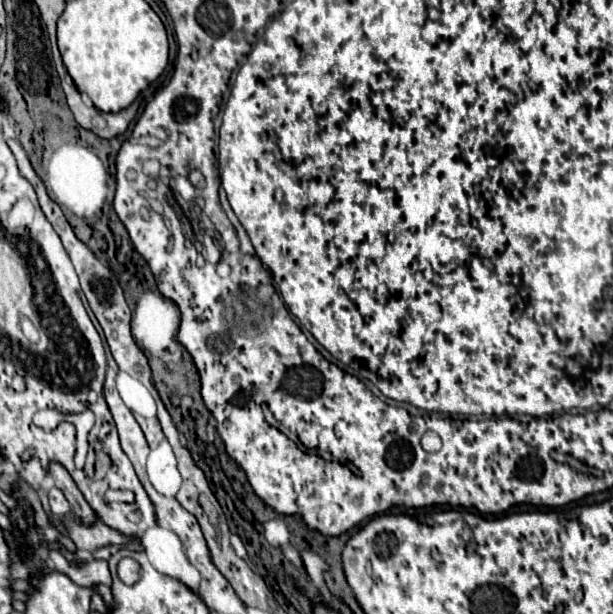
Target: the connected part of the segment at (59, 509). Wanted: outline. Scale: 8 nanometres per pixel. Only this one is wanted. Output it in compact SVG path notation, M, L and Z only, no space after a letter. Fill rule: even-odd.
M59 488L49 490L49 506L51 506L51 512L55 516L65 516L65 514L71 512L69 502L67 502L67 498L63 496L63 492Z

